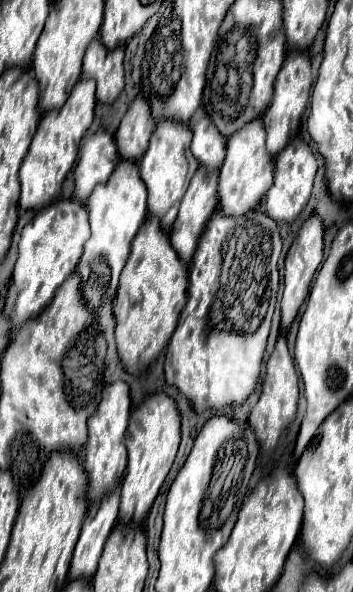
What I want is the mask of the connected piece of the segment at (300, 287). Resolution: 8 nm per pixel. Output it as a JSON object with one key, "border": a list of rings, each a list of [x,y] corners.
{"border":[[[312,214],[304,226],[300,228],[296,240],[292,242],[290,250],[288,250],[288,256],[286,256],[286,272],[284,272],[284,294],[282,294],[282,328],[288,330],[294,322],[294,318],[298,316],[298,310],[300,306],[304,304],[304,300],[308,298],[310,294],[310,282],[314,278],[314,272],[316,268],[320,266],[322,262],[322,256],[324,256],[324,226],[320,222],[320,218],[316,214]]]}

